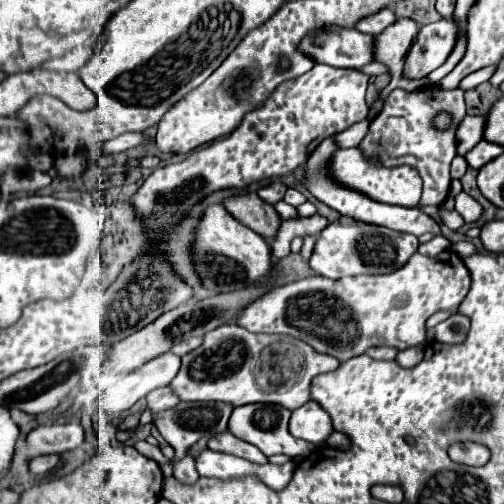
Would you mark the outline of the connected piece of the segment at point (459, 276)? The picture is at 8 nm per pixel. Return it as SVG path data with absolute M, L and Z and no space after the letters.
M415 253L403 265L403 269L397 269L389 275L357 275L357 277L343 277L337 281L325 277L309 277L275 287L261 299L257 299L253 305L249 305L241 313L237 323L253 333L279 333L303 339L317 353L337 357L341 363L345 363L351 357L363 355L369 347L389 345L395 349L407 349L425 343L425 321L433 313L443 309L455 313L457 305L465 299L469 285L471 285L469 271L455 253L451 253L451 261L447 259L447 263L437 257L425 257L421 253Z

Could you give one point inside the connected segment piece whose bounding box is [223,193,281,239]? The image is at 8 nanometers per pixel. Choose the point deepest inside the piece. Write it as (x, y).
(253, 212)

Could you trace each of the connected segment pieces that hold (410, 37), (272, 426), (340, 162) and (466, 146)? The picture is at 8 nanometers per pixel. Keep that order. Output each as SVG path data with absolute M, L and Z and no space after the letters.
M397 19L393 25L389 25L389 29L385 29L385 33L379 33L375 37L375 45L373 45L375 61L383 63L389 69L389 73L395 77L397 83L407 81L401 75L403 61L417 33L419 33L419 27L415 21Z
M241 405L237 407L233 413L231 413L231 419L229 419L229 425L227 429L237 437L237 439L243 439L255 447L259 447L267 457L271 455L287 455L291 457L293 461L303 461L311 451L313 451L313 445L309 445L307 441L301 441L301 439L295 439L289 431L287 431L287 423L289 423L289 417L291 417L291 411L281 407L281 405Z
M357 147L339 149L329 159L327 171L333 177L333 181L337 181L339 185L345 185L347 189L357 189L357 193L365 193L373 201L381 201L387 205L399 205L399 207L411 207L411 205L417 205L421 199L423 181L421 181L417 169L413 169L409 165L399 165L399 167L391 167L391 169L381 167L381 165L371 165Z
M465 117L457 127L457 155L471 151L481 139L485 129L485 117Z

